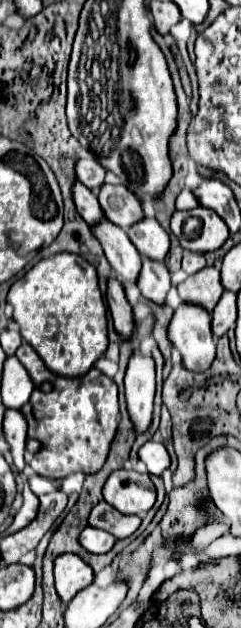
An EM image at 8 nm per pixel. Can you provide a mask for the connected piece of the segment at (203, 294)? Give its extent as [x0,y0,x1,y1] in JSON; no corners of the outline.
[179,267,225,311]

